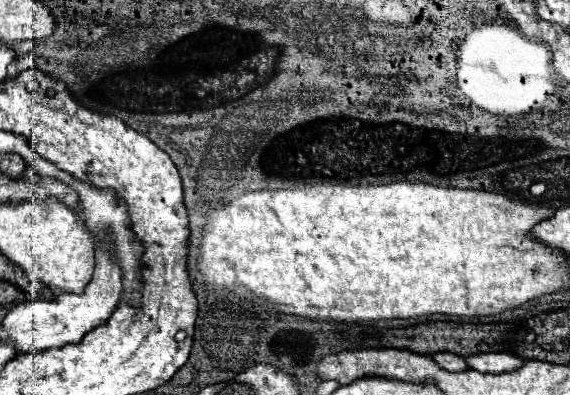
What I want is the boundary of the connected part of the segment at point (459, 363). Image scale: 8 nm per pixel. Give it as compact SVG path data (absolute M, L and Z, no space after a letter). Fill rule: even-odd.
M438 352L432 356L436 364L440 364L440 368L448 370L448 372L460 372L460 370L466 370L468 364L462 356L458 354L452 354L452 352Z

